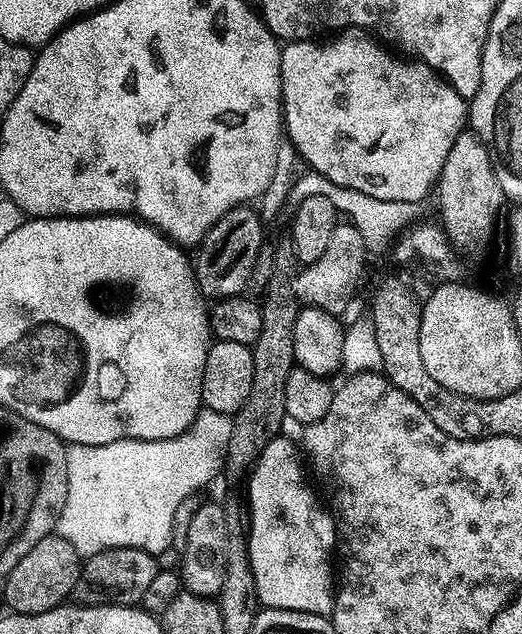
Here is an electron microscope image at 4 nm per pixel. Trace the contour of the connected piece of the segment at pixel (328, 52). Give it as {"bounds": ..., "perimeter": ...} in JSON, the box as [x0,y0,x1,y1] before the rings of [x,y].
{"bounds":[280,30,468,204],"perimeter":[[[346,30],[335,40],[327,44],[318,45],[314,38],[304,40],[291,40],[282,48],[280,58],[280,70],[282,71],[282,111],[284,113],[284,132],[294,143],[294,148],[307,160],[313,171],[324,174],[332,182],[336,182],[345,188],[360,190],[372,198],[391,200],[392,202],[412,202],[413,204],[425,201],[425,196],[435,191],[438,176],[442,173],[444,158],[448,158],[448,150],[452,150],[452,142],[467,127],[468,102],[462,95],[450,85],[445,76],[440,75],[435,68],[430,68],[417,58],[403,58],[395,54],[389,47],[383,46],[377,39],[366,34],[359,34],[354,30]]]}

